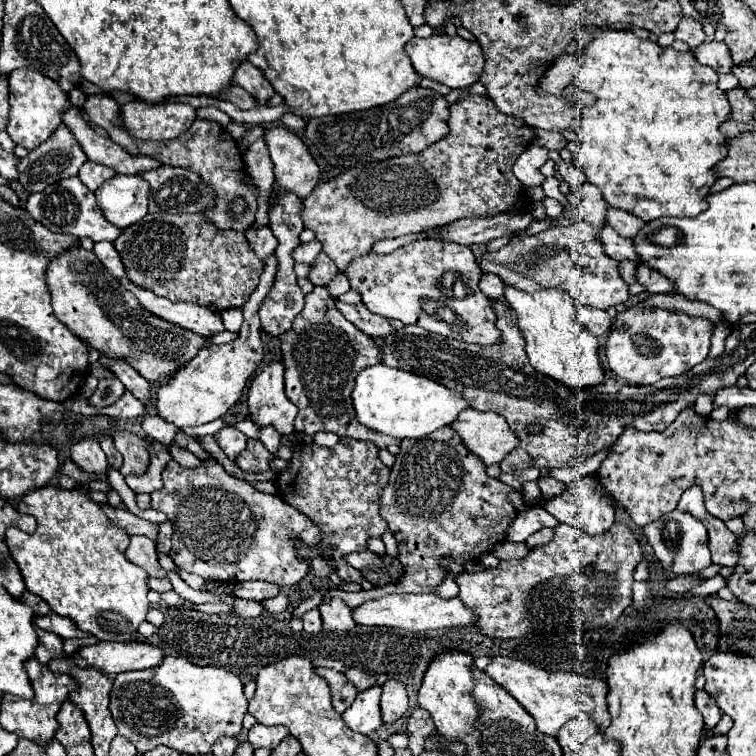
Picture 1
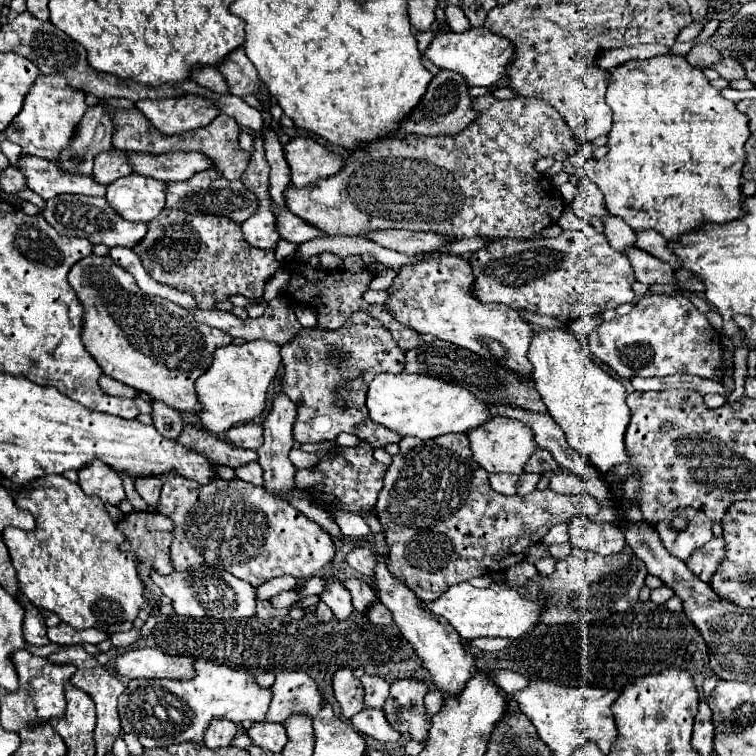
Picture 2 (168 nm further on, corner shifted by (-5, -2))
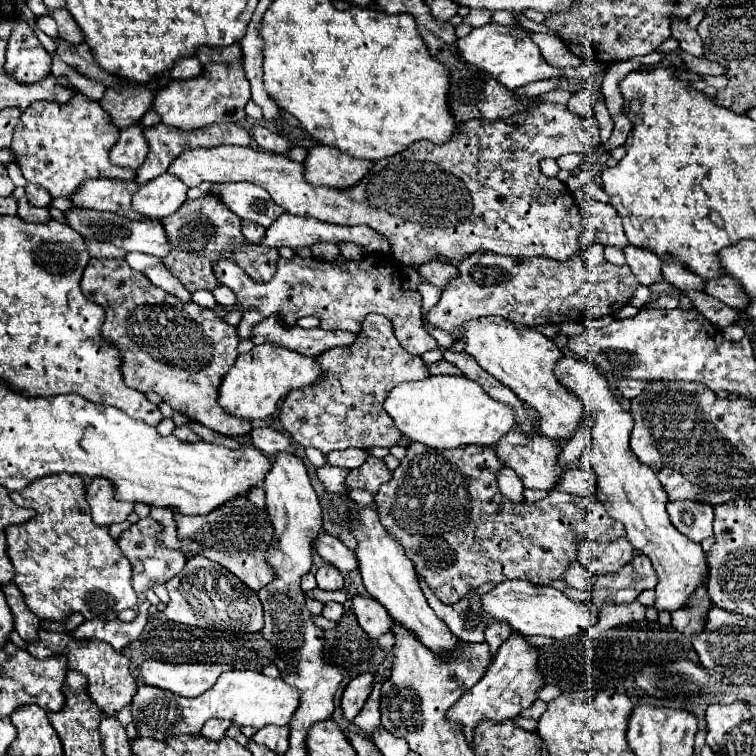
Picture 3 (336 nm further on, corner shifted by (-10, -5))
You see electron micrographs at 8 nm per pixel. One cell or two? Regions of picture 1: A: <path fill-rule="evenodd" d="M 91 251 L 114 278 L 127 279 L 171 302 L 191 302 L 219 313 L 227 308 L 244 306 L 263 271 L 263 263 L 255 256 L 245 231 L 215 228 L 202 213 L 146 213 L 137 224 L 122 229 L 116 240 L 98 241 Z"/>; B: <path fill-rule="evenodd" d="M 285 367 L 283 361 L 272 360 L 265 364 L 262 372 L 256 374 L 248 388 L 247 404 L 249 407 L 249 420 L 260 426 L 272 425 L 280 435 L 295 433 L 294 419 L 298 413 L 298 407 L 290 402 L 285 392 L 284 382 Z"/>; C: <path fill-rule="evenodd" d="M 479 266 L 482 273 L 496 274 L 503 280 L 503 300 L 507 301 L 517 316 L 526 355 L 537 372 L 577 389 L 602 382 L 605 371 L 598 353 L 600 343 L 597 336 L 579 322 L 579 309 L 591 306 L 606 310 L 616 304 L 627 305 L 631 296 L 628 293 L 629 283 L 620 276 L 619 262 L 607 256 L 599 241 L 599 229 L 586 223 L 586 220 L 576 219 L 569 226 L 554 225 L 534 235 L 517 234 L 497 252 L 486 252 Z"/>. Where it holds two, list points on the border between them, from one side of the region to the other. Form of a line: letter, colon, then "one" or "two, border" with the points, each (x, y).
A: two, border (113, 242), (114, 250), (119, 256), (127, 278)
B: one
C: two, border (503, 283), (516, 285), (529, 292), (550, 286), (563, 289), (569, 293), (578, 309)

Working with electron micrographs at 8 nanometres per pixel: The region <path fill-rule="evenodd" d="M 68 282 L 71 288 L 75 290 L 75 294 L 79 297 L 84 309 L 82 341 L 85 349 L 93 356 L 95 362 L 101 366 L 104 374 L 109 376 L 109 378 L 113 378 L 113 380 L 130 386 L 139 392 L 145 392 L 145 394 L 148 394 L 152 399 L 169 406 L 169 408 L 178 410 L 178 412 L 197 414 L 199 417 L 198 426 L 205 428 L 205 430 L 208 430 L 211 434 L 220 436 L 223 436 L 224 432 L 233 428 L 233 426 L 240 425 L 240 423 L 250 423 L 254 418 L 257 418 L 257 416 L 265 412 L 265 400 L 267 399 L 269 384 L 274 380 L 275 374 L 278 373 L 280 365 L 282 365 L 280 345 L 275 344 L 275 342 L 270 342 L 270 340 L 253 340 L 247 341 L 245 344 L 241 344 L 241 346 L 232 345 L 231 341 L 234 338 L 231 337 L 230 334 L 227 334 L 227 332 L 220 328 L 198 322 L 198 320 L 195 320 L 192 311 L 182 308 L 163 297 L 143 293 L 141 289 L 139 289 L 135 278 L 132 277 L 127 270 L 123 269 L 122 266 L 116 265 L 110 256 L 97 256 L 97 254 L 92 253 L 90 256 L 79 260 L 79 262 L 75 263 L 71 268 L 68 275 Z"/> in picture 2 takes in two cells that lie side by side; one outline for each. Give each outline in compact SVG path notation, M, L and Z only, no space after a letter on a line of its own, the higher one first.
M90 254L71 268L68 282L84 309L82 341L85 349L101 366L104 374L121 384L145 392L152 399L187 414L198 414L199 403L195 382L211 367L213 352L220 346L232 345L230 334L195 320L192 311L160 296L145 294L132 275L113 262L110 256Z
M253 340L245 344L220 346L213 352L211 367L195 382L202 409L198 412L198 426L211 434L223 436L226 430L240 423L250 423L263 414L269 384L280 370L280 345L270 340Z

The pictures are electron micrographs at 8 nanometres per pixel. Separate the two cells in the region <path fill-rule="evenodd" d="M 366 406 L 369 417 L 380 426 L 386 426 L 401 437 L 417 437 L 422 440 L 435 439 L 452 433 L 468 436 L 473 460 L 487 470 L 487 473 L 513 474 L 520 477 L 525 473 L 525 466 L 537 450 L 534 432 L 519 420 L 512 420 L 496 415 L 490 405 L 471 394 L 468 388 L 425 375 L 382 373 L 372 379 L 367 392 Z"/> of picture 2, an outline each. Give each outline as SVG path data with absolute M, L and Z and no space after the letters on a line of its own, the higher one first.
M382 373L372 379L367 392L369 417L401 437L435 439L452 433L470 433L484 426L492 418L493 409L468 388L425 375Z
M493 413L489 423L466 433L470 442L473 460L487 470L487 473L513 474L520 477L525 473L525 466L537 450L534 432L519 420L512 420Z

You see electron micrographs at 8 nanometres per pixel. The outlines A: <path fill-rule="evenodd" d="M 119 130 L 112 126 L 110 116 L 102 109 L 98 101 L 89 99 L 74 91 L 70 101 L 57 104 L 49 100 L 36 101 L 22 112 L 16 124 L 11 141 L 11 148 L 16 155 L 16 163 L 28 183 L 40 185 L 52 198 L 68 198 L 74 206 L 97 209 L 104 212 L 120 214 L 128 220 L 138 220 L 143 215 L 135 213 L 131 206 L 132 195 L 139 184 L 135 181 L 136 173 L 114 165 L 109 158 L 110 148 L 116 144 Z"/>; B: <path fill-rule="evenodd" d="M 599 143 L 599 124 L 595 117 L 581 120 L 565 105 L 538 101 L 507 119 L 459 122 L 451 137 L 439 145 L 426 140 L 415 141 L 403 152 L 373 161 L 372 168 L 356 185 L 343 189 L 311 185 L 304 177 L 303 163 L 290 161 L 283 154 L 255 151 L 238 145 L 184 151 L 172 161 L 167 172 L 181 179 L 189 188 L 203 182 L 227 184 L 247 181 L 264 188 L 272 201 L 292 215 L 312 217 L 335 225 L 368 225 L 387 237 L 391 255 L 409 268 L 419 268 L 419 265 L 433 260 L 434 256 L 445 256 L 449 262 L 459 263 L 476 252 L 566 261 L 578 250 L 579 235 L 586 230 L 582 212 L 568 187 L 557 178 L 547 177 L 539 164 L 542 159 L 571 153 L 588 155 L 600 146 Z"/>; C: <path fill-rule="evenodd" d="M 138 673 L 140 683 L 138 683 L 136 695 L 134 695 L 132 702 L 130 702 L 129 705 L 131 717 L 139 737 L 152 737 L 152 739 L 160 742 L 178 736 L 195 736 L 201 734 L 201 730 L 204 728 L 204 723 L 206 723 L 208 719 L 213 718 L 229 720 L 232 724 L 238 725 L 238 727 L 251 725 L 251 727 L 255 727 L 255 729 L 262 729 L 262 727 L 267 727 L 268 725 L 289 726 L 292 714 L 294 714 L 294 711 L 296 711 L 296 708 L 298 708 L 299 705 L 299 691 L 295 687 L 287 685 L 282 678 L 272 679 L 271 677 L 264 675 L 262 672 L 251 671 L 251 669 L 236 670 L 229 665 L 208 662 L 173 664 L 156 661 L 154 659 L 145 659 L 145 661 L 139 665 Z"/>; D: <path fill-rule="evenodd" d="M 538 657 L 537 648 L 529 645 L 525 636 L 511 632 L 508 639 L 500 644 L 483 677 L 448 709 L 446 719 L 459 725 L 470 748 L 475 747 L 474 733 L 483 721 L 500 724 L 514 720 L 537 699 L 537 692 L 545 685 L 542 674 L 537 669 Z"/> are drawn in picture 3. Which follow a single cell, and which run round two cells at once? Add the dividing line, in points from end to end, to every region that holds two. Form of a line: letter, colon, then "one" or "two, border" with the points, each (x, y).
A: two, border (134, 180), (108, 177), (89, 178), (72, 194), (66, 197)
B: one
C: two, border (231, 668), (224, 671), (212, 686), (197, 696), (177, 695), (165, 688), (140, 683)
D: one

